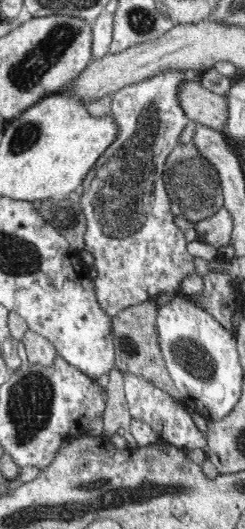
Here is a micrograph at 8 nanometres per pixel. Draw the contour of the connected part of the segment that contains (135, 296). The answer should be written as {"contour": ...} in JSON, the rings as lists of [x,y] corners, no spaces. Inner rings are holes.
{"contour":[[[204,68],[197,71],[163,70],[150,76],[139,84],[122,87],[111,95],[111,117],[117,123],[117,136],[109,144],[108,150],[97,160],[95,167],[85,176],[82,182],[81,206],[87,216],[87,232],[84,233],[84,250],[93,255],[92,273],[97,274],[94,280],[96,300],[103,313],[115,315],[119,310],[151,300],[160,294],[171,294],[181,290],[181,280],[187,274],[201,274],[195,269],[191,253],[187,250],[187,240],[177,227],[171,211],[171,201],[166,191],[164,167],[169,154],[179,145],[181,132],[191,121],[181,107],[178,91],[186,81],[199,83]]]}

